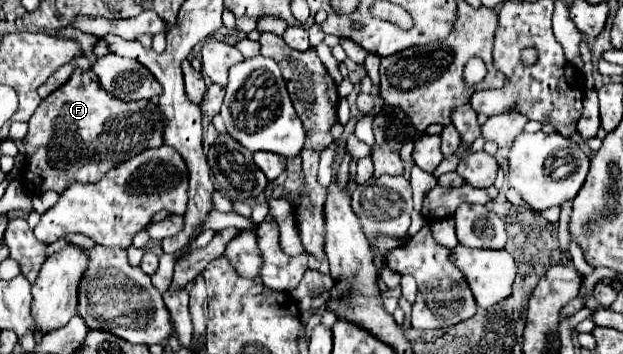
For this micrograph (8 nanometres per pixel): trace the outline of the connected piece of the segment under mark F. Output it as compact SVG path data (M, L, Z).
M76 69L62 89L56 89L50 97L42 99L28 125L28 135L22 141L26 155L26 169L22 173L24 187L28 191L30 171L36 193L56 191L60 195L66 191L68 181L100 181L104 173L138 153L160 147L166 121L162 121L162 113L158 113L156 103L148 99L136 103L118 101L116 97L110 97L102 85L98 85L92 69Z

